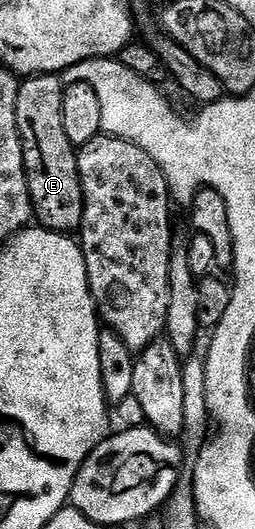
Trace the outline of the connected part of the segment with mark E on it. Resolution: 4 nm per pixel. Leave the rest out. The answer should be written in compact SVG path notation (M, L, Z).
M35 75L17 88L17 128L21 134L25 176L33 201L36 222L48 231L73 233L80 228L85 194L77 172L75 144L63 129L63 93L65 87L57 75Z

